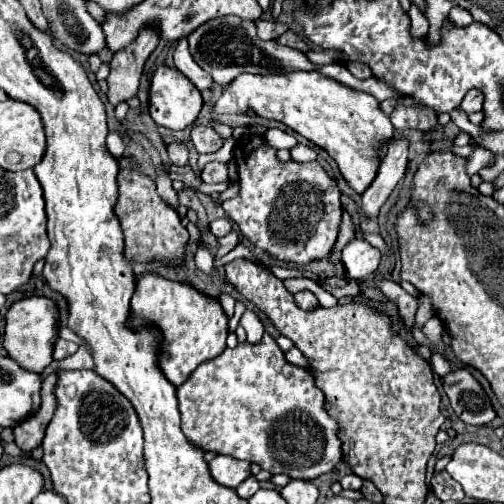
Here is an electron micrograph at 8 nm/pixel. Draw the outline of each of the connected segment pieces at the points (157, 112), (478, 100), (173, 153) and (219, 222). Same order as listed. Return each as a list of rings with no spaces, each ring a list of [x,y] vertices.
[[[158,67],[148,87],[150,115],[160,127],[186,129],[190,127],[200,109],[200,91],[174,67]]]
[[[472,89],[466,93],[466,97],[462,99],[460,103],[460,109],[470,115],[470,113],[476,113],[476,111],[482,111],[482,103],[484,103],[484,95],[478,91],[478,89]]]
[[[170,143],[168,157],[174,165],[188,165],[188,149],[184,143]]]
[[[222,217],[222,219],[216,219],[210,223],[210,231],[216,235],[216,237],[222,237],[222,235],[228,235],[232,231],[232,221],[228,217]]]

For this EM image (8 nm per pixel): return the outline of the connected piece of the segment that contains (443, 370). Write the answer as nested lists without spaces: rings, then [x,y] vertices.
[[[432,351],[432,361],[430,361],[430,365],[432,365],[434,373],[440,375],[440,377],[444,377],[444,375],[450,373],[450,365],[448,365],[448,361],[446,361],[440,353],[436,353],[436,351]]]

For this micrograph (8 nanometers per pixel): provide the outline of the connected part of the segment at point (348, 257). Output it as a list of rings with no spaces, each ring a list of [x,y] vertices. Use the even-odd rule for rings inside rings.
[[[358,237],[344,247],[342,265],[350,279],[362,281],[368,275],[376,273],[376,269],[380,265],[380,251],[376,247],[372,247],[366,239]]]

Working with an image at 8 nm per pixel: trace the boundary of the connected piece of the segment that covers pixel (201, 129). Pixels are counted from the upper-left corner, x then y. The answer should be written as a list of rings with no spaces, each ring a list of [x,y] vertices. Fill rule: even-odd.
[[[194,125],[190,139],[192,139],[198,153],[214,153],[222,147],[220,135],[208,125]]]

